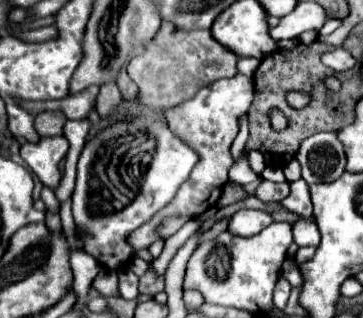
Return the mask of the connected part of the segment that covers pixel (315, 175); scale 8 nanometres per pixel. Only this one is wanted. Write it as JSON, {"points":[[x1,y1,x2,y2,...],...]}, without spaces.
{"points":[[317,132,317,134,309,136,299,146,297,160,299,160,301,168,303,168,303,180,307,184,313,184,313,182,333,182,333,180,337,180,345,172,345,164,347,164,345,148,339,142,335,132]]}

